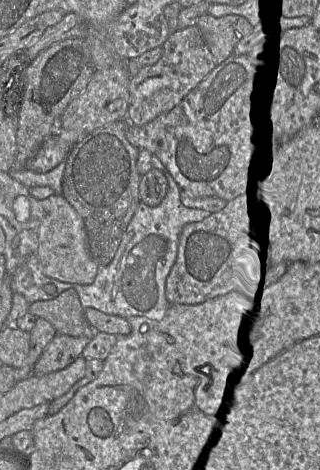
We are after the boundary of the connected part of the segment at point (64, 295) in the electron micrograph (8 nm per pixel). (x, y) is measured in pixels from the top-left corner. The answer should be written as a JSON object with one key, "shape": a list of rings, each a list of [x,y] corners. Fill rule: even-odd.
{"shape":[[[75,290],[63,291],[56,298],[29,305],[28,312],[47,320],[58,334],[92,339],[95,330],[87,322]]]}

